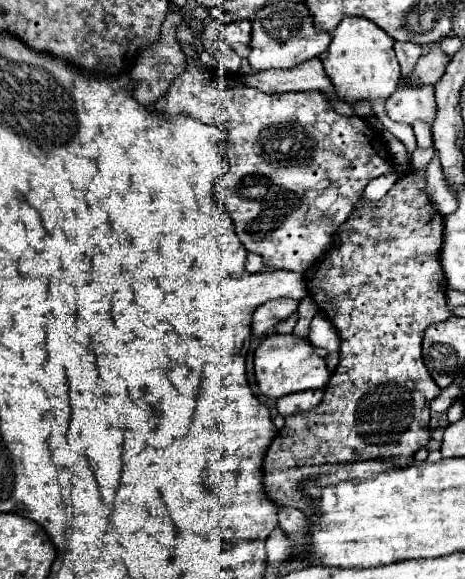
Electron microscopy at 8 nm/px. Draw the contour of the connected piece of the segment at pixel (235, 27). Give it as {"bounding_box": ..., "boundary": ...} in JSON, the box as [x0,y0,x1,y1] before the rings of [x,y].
{"bounding_box":[223,21,251,45],"boundary":[[[231,21],[225,29],[223,29],[225,41],[227,45],[233,43],[249,43],[251,41],[251,21]]]}

